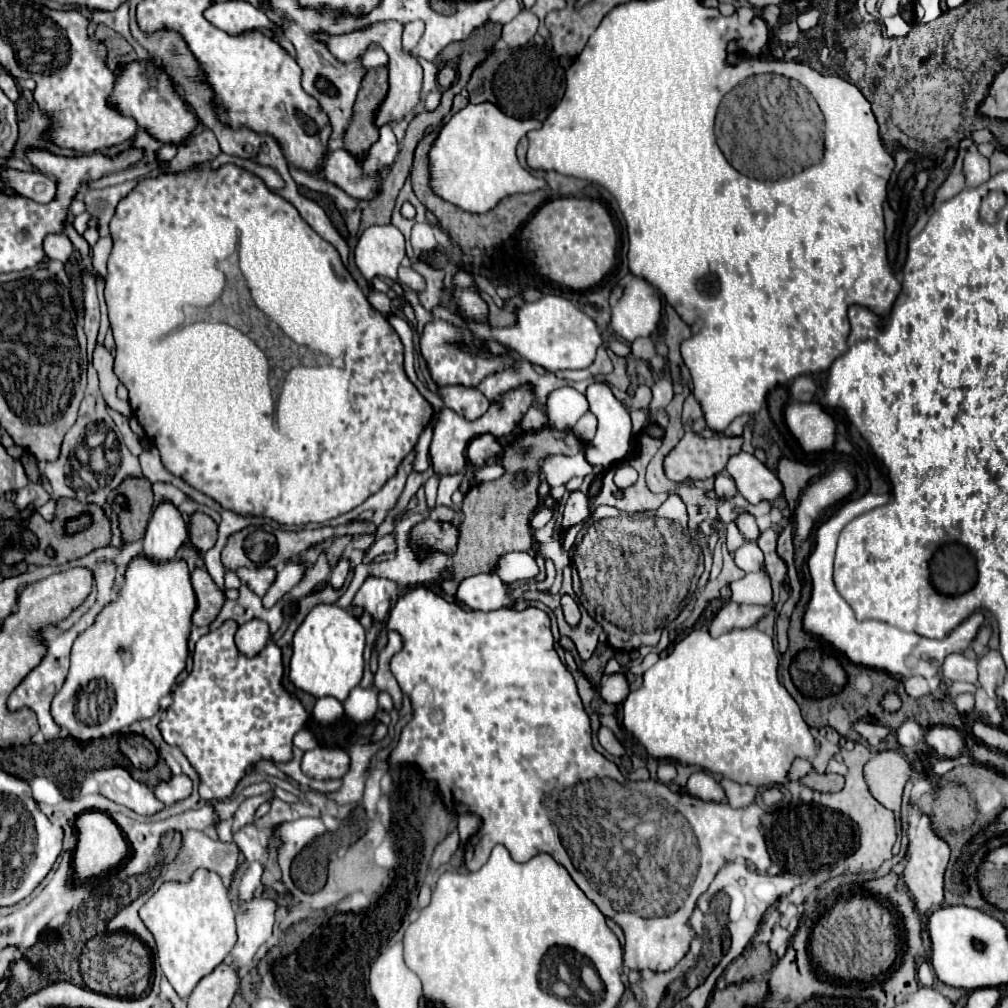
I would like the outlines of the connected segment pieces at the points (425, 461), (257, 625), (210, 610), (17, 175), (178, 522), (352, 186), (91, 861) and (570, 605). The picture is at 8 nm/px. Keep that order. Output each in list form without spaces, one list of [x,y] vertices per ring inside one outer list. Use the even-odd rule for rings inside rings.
[[[427,426],[415,446],[415,460],[413,460],[413,470],[415,472],[425,472],[429,468],[429,442],[433,436],[433,428]]]
[[[249,620],[243,626],[239,626],[239,630],[235,634],[237,648],[249,658],[259,654],[265,648],[265,644],[269,642],[269,638],[271,638],[269,626],[263,620]]]
[[[195,568],[191,572],[191,578],[197,594],[197,614],[193,614],[193,624],[209,626],[223,608],[225,592],[217,588],[217,584],[213,582],[213,578],[205,568]]]
[[[3,170],[1,180],[17,190],[17,194],[31,198],[39,204],[49,204],[57,196],[57,182],[51,176],[37,172],[19,172],[19,170]]]
[[[161,500],[149,520],[143,550],[153,558],[175,558],[179,546],[187,540],[187,526],[177,506]]]
[[[383,126],[379,132],[381,132],[381,134],[379,134],[379,140],[377,140],[361,158],[349,154],[347,150],[335,150],[335,152],[327,154],[327,158],[325,158],[325,162],[323,162],[321,170],[319,170],[319,174],[325,176],[325,178],[327,178],[329,182],[333,182],[335,186],[339,186],[339,188],[341,188],[343,192],[347,192],[349,196],[353,196],[353,198],[357,198],[357,200],[369,200],[369,192],[373,192],[373,194],[379,192],[381,178],[383,178],[383,174],[389,172],[389,168],[391,168],[393,162],[395,162],[397,152],[399,152],[397,138],[395,138],[391,126]]]
[[[85,812],[75,820],[77,830],[77,850],[73,854],[73,866],[77,866],[77,878],[97,878],[97,874],[105,874],[105,870],[113,870],[121,866],[121,862],[129,856],[129,846],[117,828],[117,824],[103,812]]]
[[[563,596],[561,606],[563,606],[563,612],[565,612],[565,620],[567,620],[571,626],[575,626],[575,624],[579,622],[579,618],[581,618],[581,614],[579,614],[579,606],[573,602],[571,596]]]

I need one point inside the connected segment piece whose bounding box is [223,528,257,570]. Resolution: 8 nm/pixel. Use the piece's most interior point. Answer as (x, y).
(234, 556)

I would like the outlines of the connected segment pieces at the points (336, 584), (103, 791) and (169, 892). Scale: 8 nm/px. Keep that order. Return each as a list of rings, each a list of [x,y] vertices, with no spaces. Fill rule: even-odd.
[[[343,556],[339,566],[337,568],[332,568],[330,572],[329,582],[335,590],[343,590],[345,586],[345,580],[349,575],[349,564],[347,564],[347,558]]]
[[[123,768],[93,770],[91,776],[97,780],[101,796],[123,804],[141,816],[151,816],[165,808],[161,802],[157,802],[157,798],[153,798],[153,792],[145,784],[133,780]]]
[[[197,868],[189,882],[169,880],[141,906],[141,920],[155,936],[159,962],[165,978],[179,996],[189,996],[197,982],[211,974],[233,950],[237,942],[235,910],[221,876],[207,868]]]

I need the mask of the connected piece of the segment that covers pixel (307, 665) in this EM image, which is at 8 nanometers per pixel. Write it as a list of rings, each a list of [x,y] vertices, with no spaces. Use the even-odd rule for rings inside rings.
[[[337,604],[315,606],[293,638],[293,658],[289,666],[291,682],[315,698],[333,696],[343,702],[363,678],[365,628],[349,610]]]

